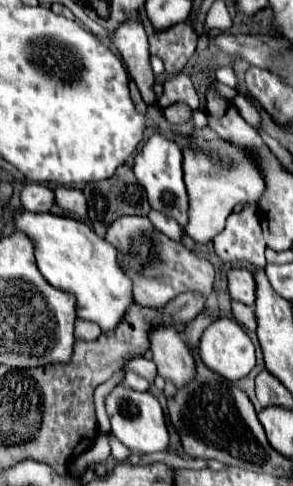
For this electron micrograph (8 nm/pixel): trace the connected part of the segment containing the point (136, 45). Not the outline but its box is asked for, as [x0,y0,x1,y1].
[109,19,163,113]

